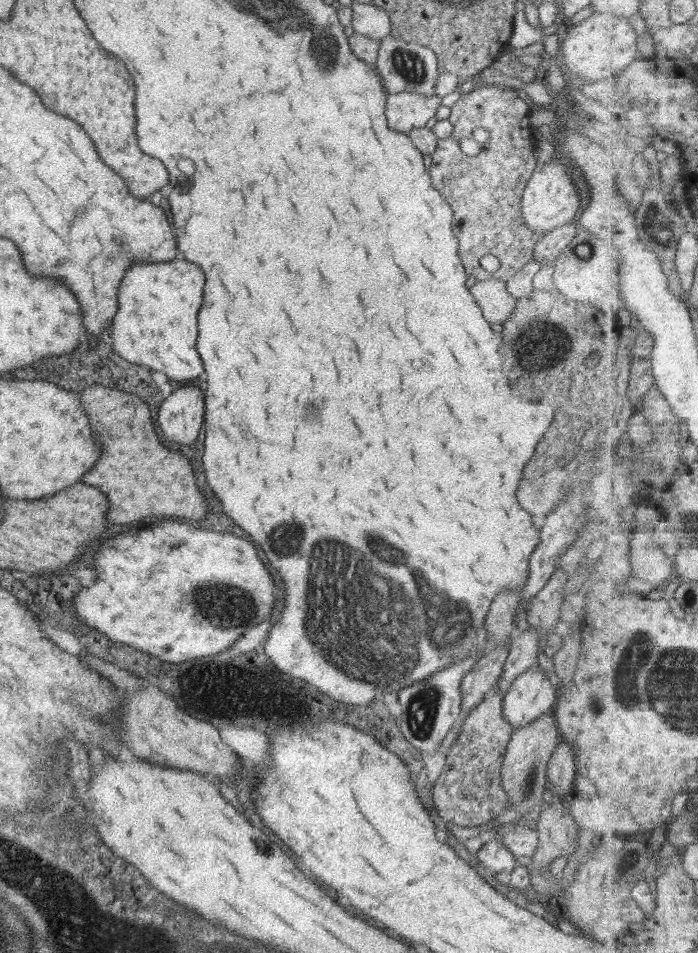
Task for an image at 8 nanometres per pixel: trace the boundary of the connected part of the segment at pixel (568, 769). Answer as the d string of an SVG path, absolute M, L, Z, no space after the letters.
M561 740L547 764L548 788L553 794L565 798L574 792L576 748Z

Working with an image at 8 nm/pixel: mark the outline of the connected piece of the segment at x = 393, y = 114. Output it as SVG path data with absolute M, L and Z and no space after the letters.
M410 91L388 94L385 104L387 125L392 130L409 134L414 129L424 127L435 116L440 105L441 98L438 95L429 97Z

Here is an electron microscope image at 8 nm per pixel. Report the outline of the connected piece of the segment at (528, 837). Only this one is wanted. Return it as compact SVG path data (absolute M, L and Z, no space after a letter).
M497 820L493 824L487 825L484 829L491 827L498 831L499 845L503 845L507 850L518 857L530 857L538 847L538 831L527 827L514 827L512 823Z

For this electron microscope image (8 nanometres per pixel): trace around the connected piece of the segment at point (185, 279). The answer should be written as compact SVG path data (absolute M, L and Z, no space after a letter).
M186 260L178 262L159 262L152 264L134 264L122 278L118 288L118 312L114 316L114 350L128 363L142 362L149 370L164 372L168 379L174 381L196 380L205 371L203 360L196 352L196 336L198 336L198 310L202 306L204 272Z

